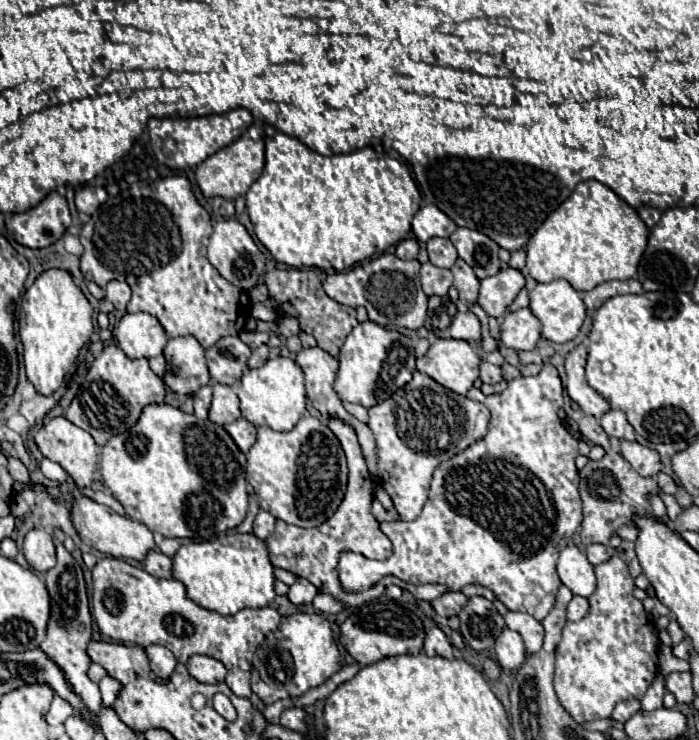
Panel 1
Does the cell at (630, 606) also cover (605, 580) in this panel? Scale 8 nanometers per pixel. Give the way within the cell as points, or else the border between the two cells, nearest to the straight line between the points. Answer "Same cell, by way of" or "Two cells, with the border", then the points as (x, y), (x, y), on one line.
Same cell, by way of (625, 605)

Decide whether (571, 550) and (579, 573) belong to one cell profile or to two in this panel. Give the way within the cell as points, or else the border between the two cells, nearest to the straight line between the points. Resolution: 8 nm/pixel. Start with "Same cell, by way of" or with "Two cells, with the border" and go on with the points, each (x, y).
Same cell, by way of (568, 563)

